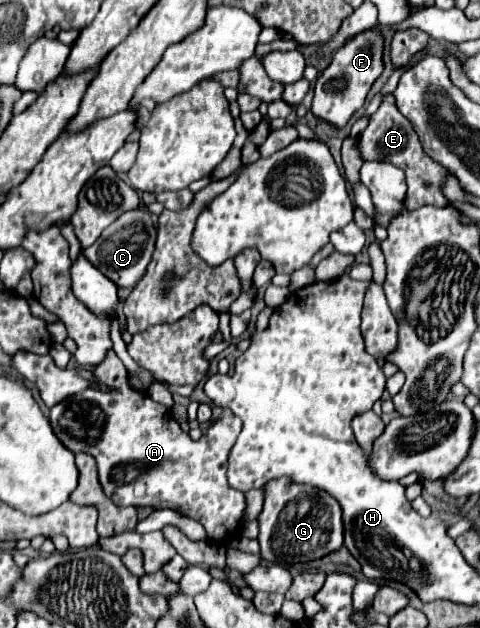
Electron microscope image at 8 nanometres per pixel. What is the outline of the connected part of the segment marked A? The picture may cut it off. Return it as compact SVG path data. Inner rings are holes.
M114 348L108 350L106 360L94 368L94 376L112 392L102 394L96 388L88 388L70 396L50 410L50 422L54 434L66 448L72 452L82 450L96 458L106 496L116 506L180 510L184 516L198 520L214 542L226 544L236 538L246 514L246 498L242 492L230 488L226 470L230 450L242 432L240 418L222 416L196 442L182 432L166 406L126 384L128 372Z

